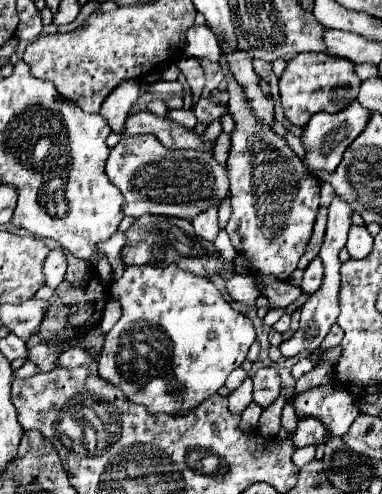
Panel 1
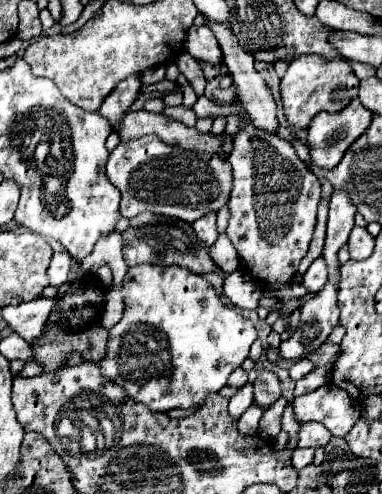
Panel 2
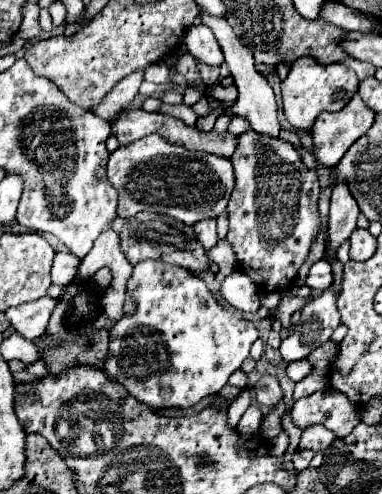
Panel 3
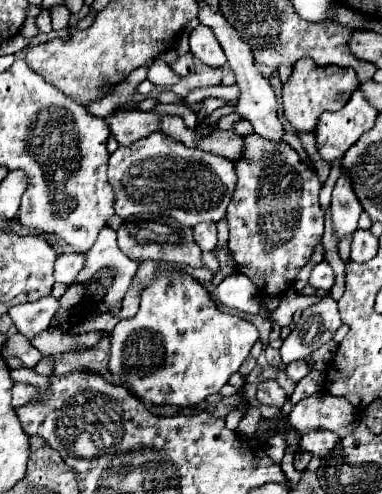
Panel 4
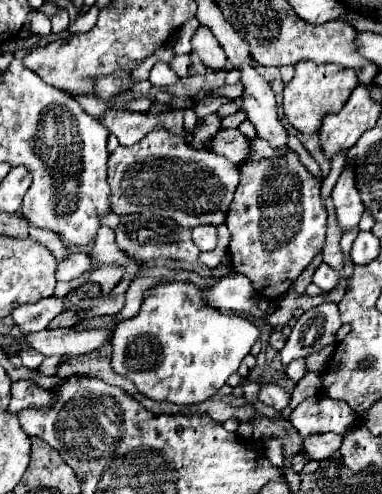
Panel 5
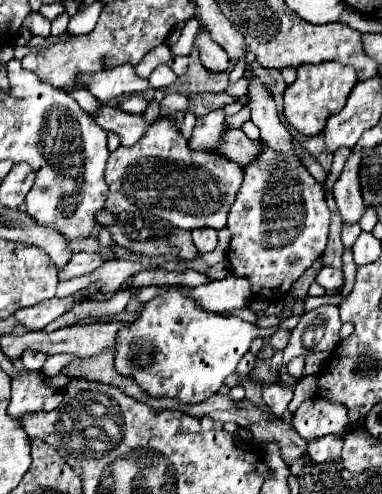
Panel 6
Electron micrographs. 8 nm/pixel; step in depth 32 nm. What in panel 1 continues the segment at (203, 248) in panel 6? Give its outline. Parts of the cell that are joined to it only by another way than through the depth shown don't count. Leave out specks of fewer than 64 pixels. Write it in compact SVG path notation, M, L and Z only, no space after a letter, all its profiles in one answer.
M212 206L206 212L202 212L200 216L196 216L196 220L192 220L196 234L206 242L216 240L216 234L218 234L218 216L216 214L218 214L218 208Z

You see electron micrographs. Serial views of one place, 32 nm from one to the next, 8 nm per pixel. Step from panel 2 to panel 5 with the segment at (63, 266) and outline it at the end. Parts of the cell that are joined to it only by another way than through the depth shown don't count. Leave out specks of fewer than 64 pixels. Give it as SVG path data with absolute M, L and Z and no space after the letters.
M76 252L76 254L70 254L64 262L58 264L56 280L60 280L60 282L70 282L70 280L78 278L80 274L90 272L92 268L94 268L94 264L92 264L90 254L86 254L86 252Z

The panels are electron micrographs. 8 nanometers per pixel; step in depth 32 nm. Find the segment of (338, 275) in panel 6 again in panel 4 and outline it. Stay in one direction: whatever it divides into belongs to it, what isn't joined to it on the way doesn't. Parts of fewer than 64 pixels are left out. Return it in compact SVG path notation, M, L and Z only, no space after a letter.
M320 262L314 266L312 276L310 276L310 284L316 286L318 290L330 290L334 286L334 272L328 262Z

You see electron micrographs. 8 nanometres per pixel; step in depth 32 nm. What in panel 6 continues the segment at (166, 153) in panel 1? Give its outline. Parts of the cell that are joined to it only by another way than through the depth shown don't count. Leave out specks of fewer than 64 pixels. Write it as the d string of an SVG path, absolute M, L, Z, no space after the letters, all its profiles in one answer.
M158 118L134 146L120 146L110 152L104 178L108 184L104 208L112 214L146 210L176 228L220 230L226 226L228 212L244 180L244 168L224 156L190 150L180 130Z

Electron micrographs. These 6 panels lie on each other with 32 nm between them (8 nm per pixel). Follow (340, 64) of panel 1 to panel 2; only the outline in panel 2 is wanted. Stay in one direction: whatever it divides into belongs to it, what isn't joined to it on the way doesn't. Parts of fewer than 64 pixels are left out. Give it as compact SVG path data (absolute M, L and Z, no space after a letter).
M314 54L298 56L290 62L288 72L280 82L284 114L294 128L308 128L318 112L340 112L342 108L346 108L350 100L358 96L358 84L360 80L356 78L354 70L346 60L326 62Z

